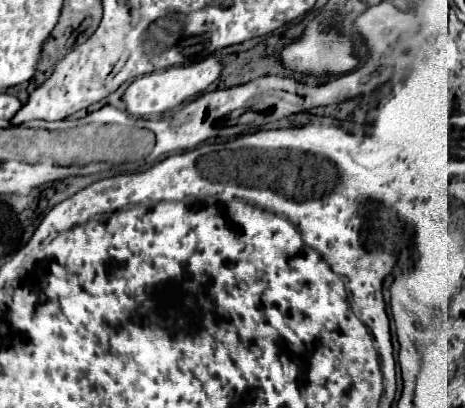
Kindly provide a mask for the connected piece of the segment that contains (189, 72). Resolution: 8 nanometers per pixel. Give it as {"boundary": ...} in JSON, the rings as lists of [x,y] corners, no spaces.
{"boundary":[[[209,56],[191,66],[175,66],[169,70],[141,76],[141,78],[133,80],[123,94],[127,112],[135,118],[161,118],[165,112],[181,106],[183,102],[191,100],[193,96],[203,94],[221,76],[221,70],[223,70],[223,62],[215,56]]]}

